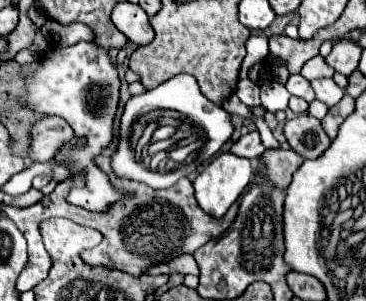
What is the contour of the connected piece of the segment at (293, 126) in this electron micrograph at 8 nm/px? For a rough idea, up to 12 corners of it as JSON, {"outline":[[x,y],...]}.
{"outline":[[297,115],[285,137],[303,159],[319,157],[331,143],[321,121]]}

